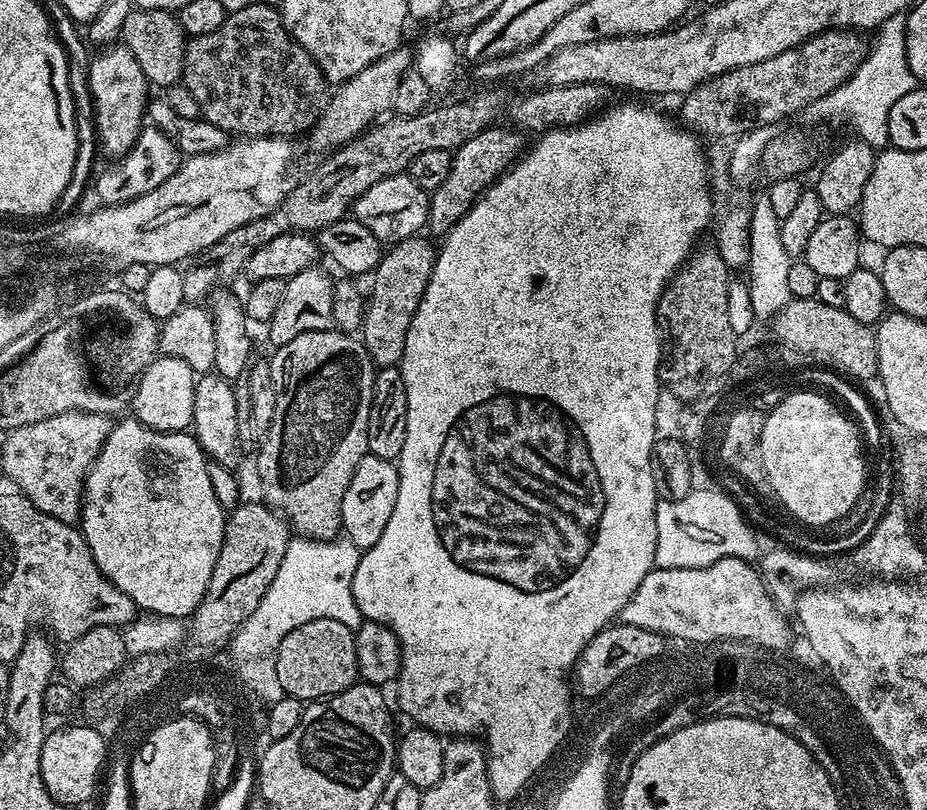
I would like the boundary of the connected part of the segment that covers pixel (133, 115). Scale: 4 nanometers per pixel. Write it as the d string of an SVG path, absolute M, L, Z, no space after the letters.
M113 43L97 52L100 53L88 64L88 89L92 95L92 114L96 122L98 148L103 155L105 152L106 155L112 156L108 158L119 158L127 154L138 138L141 128L145 127L150 85L146 74L142 74L142 66L138 66L134 54L124 43Z

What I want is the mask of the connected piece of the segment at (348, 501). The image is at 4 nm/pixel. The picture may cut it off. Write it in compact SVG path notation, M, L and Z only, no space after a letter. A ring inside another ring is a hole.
M366 455L354 470L354 478L350 478L350 486L346 486L346 494L340 503L340 523L343 535L361 550L372 548L378 538L382 538L382 530L386 530L386 522L390 522L390 514L394 514L394 506L398 502L398 482L400 469L391 460L383 460L374 455Z

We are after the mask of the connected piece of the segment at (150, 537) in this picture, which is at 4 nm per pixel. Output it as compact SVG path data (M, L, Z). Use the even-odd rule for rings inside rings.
M127 418L121 422L113 423L110 434L106 438L96 461L93 462L88 477L84 479L84 503L80 510L78 527L83 533L89 548L92 551L94 562L97 563L105 578L109 579L122 592L131 598L137 609L146 611L153 617L171 616L173 618L188 618L195 612L197 606L204 601L206 590L210 586L210 574L214 574L214 562L218 562L218 550L222 550L224 537L224 521L226 509L222 507L210 484L207 474L209 459L200 448L195 435L191 431L159 432L148 428L142 421Z

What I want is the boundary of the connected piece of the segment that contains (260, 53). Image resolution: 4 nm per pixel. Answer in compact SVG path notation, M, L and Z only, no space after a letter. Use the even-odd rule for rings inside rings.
M264 2L231 13L214 34L191 37L184 45L182 84L198 102L203 119L214 122L214 126L229 134L237 132L240 138L296 138L299 132L307 133L315 128L330 101L330 84L322 70L310 53L289 36L279 11Z

